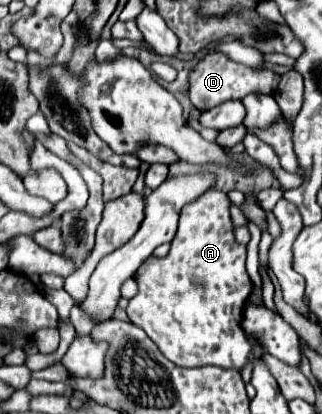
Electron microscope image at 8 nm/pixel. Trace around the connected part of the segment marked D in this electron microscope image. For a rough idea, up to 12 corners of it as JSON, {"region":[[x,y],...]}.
{"region":[[206,55],[190,73],[198,111],[272,93],[272,71]]}

